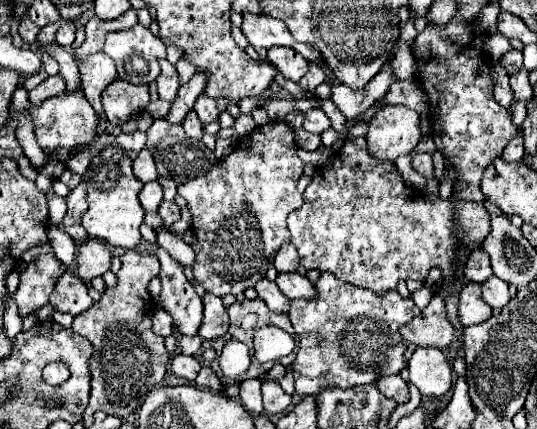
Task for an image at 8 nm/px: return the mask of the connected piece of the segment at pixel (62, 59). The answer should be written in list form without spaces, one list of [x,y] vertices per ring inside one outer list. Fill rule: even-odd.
[[[32,42],[30,44],[32,50],[36,52],[44,52],[44,54],[50,54],[58,64],[60,64],[60,76],[66,80],[66,90],[72,92],[76,88],[80,88],[80,72],[78,72],[78,66],[76,66],[76,60],[70,52],[66,52],[62,46],[58,46],[56,42],[52,44],[38,44],[38,42]]]

